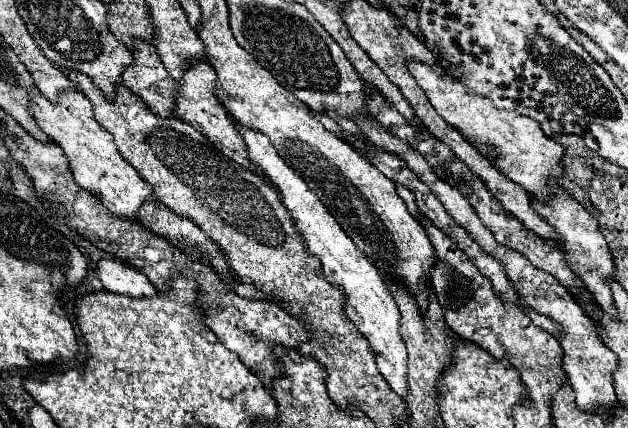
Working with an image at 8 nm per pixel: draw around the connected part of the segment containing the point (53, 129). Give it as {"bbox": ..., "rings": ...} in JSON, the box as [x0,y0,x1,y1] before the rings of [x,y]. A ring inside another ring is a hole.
{"bbox":[28,87,152,221],"rings":[[[32,87],[28,111],[38,127],[66,153],[76,185],[94,193],[104,203],[104,207],[108,207],[108,211],[116,213],[118,217],[136,221],[138,207],[144,199],[152,197],[152,189],[148,189],[148,185],[138,177],[136,169],[128,167],[128,163],[120,157],[114,147],[114,137],[96,123],[92,103],[72,89],[64,89],[52,103],[36,87]]]}

